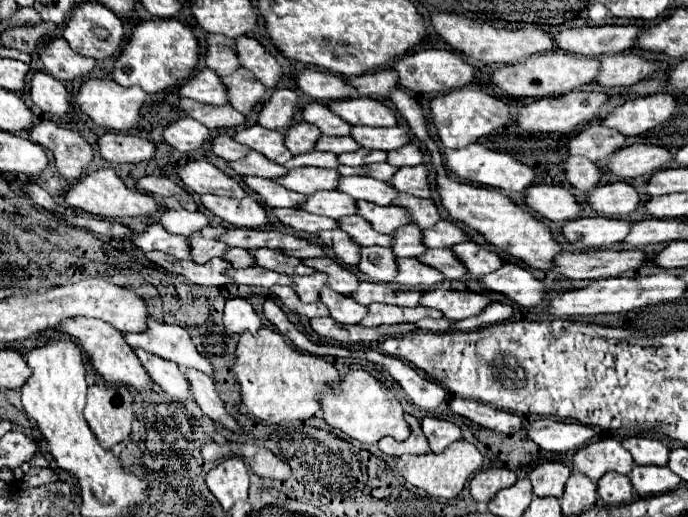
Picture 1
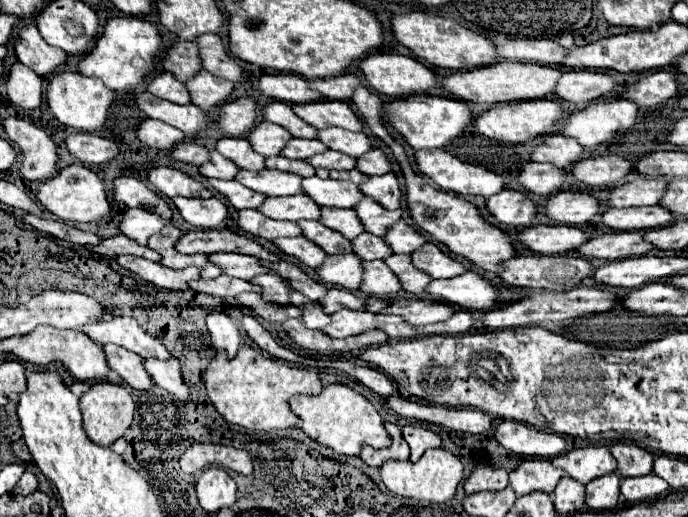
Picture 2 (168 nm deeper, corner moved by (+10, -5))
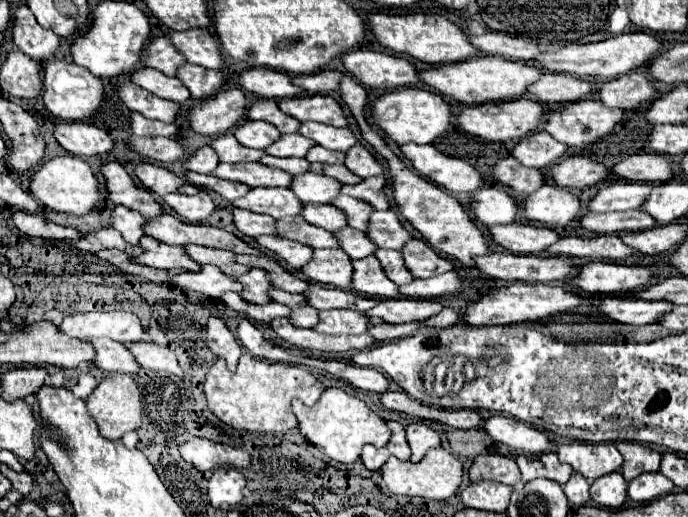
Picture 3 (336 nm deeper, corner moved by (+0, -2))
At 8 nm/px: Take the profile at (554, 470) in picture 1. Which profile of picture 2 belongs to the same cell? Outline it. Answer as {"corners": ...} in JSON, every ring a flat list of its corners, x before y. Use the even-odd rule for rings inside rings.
{"corners":[[524,460,510,474,510,486,518,496,526,496,530,492,552,494,562,476,564,472,548,460]]}

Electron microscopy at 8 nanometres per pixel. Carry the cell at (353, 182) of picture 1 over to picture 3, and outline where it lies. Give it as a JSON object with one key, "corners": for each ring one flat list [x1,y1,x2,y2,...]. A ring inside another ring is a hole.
{"corners":[[300,173,290,181,290,189,302,203,330,203,340,193,340,183,316,173]]}

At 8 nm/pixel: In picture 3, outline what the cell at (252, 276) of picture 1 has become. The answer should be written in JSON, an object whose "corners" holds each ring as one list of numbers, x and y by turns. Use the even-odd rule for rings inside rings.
{"corners":[[202,265,198,273,182,271,182,273,174,275,170,279,170,283,176,285,176,287,182,287,182,289,202,293,210,299,216,299,224,291,238,291,240,289,238,281,234,281,232,277,220,273,220,269,216,269,212,265]]}

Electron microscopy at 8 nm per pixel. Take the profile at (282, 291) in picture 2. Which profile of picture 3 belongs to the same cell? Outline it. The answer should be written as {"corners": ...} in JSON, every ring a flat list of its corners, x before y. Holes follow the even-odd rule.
{"corners":[[250,269,248,273,244,273,240,279,236,279,244,285,244,289,240,291,240,297,248,303,256,303,256,305,264,305,270,301,268,297,268,289,272,289,268,285,268,277,264,277,264,271,260,269]]}

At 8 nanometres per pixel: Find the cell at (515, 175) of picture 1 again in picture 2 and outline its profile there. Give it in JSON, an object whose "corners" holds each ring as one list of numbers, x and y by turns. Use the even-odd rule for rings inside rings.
{"corners":[[446,150,438,152,416,152,416,162,420,172,430,176,442,190,456,192,462,196,480,194,490,198,504,190,504,180,500,174,490,172,482,166,462,162,460,158,448,154]]}

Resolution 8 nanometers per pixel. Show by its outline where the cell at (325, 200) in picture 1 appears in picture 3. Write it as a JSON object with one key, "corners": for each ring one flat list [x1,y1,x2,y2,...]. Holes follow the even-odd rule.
{"corners":[[256,187,256,189,250,189,238,201,232,201,232,205,238,209,248,209,252,213,270,215,274,219,280,219,286,215,300,215,300,201,296,201,296,195,290,189]]}

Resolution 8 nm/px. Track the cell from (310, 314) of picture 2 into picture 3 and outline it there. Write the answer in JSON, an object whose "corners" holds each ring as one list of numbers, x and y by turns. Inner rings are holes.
{"corners":[[270,289,268,297,276,303,282,303,286,307,290,307,290,323,296,327,314,327,316,325,316,317,318,311,312,309,310,305,306,305,304,299,300,299,300,295,292,295,292,293,284,293,280,289]]}

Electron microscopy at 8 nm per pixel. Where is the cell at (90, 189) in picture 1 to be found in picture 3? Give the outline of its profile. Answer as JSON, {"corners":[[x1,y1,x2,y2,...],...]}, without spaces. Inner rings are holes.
{"corners":[[60,155,40,165,40,169,30,177,28,185,30,193,36,195,36,199,52,211,72,213,72,215,84,215,92,211,100,201,100,189,98,181,90,171,90,165,74,155]]}

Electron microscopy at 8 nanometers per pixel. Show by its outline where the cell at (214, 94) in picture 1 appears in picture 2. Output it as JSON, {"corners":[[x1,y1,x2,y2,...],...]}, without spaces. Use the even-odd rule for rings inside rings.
{"corners":[[170,72,156,74,148,82,148,92,152,92,154,96,158,96,162,100,168,100,168,102,190,104,190,92,188,92,186,84,180,82,180,80,176,80,176,76,172,76]]}

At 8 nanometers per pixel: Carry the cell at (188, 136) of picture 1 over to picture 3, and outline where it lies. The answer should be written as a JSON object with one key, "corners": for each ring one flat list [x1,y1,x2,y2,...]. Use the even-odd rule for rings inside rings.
{"corners":[[130,113,130,129,134,135,142,135,142,137,172,137,178,133,176,125,172,123,162,123,162,121,154,121,154,119,146,119,140,113]]}

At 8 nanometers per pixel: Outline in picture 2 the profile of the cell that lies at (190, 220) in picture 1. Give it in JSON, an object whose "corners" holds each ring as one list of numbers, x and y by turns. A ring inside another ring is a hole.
{"corners":[[130,208,124,212,120,230,128,238,146,246,150,236,162,232,166,226,172,226,170,218,164,218,164,216,160,216,152,210,146,210,146,208]]}

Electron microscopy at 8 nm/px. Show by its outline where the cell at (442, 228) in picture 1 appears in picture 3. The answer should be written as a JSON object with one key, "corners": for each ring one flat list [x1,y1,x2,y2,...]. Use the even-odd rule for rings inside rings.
{"corners":[[374,211,368,219,366,235,372,243,384,249,400,249,404,241,412,239,412,235,402,227,394,211]]}

